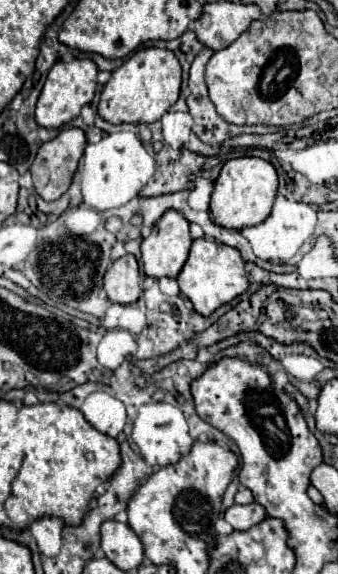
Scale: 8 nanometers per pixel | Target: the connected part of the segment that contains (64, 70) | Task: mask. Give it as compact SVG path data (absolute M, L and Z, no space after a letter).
M75 58L71 62L55 62L49 70L49 76L45 80L45 86L41 90L41 96L37 100L35 118L45 128L59 128L65 122L71 122L79 116L81 106L89 104L95 96L97 88L97 64L91 58Z

